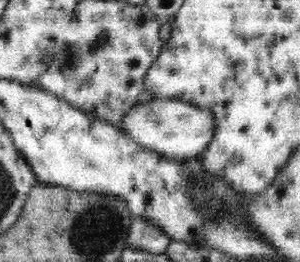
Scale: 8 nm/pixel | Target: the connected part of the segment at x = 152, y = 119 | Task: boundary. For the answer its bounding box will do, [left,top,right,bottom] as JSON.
[121,98,215,160]

